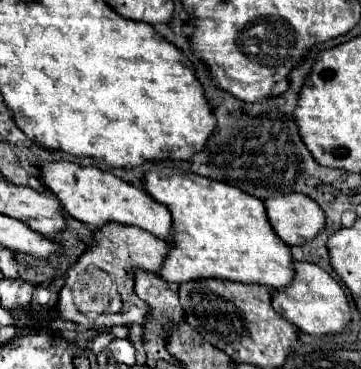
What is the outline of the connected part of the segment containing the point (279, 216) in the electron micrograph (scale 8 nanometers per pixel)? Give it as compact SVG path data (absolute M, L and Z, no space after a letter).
M275 194L265 200L269 224L287 244L305 244L323 228L323 210L303 194Z

